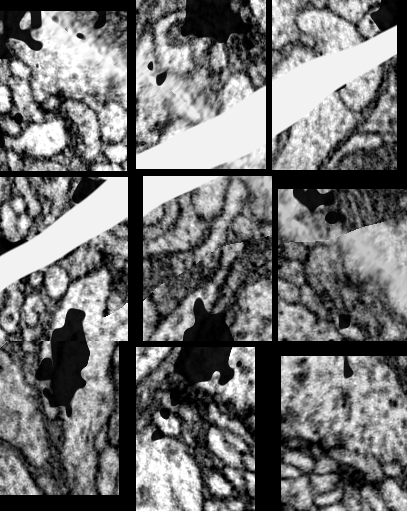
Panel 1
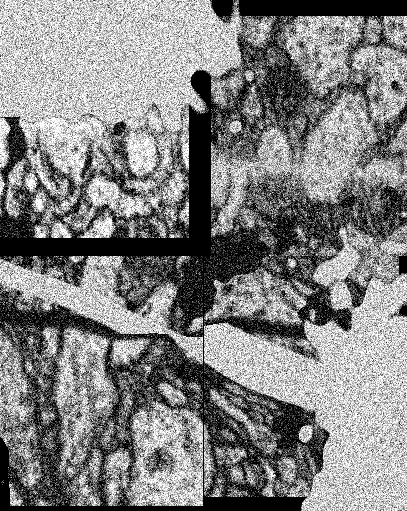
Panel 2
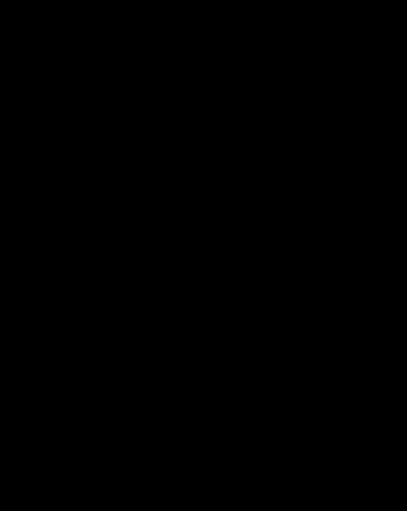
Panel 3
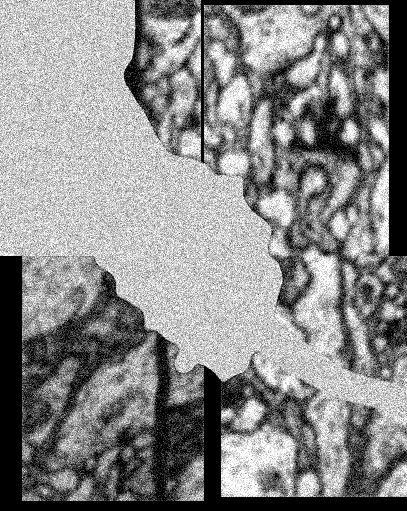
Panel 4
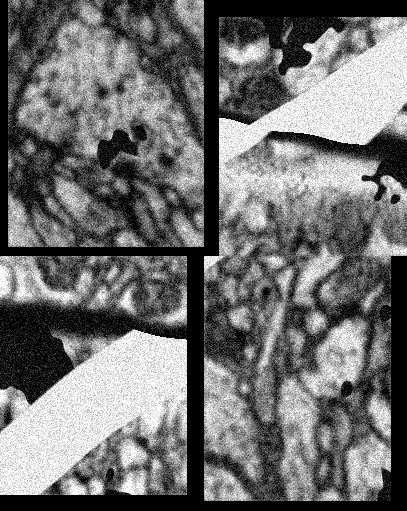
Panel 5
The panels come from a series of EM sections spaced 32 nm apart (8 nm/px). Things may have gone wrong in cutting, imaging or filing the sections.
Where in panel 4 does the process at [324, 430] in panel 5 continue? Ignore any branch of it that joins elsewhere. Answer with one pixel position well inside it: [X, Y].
[309, 435]

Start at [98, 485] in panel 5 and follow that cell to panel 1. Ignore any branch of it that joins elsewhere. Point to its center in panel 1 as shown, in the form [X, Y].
[56, 282]

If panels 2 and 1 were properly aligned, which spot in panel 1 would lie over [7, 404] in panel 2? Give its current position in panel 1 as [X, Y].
[11, 401]

